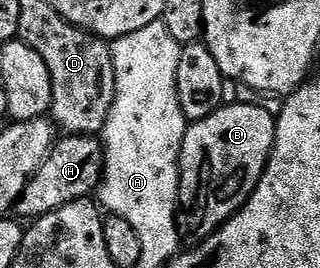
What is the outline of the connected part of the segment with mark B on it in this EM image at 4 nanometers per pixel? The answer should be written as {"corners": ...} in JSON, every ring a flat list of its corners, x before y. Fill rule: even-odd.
{"corners":[[233,103,230,107,225,107,225,105,218,106,217,110,213,111,205,119,198,119,196,121,190,122,186,126,183,134,179,139,179,150,175,155,175,162,177,165,177,193,175,196,175,227,179,232,180,238,193,239,189,241,200,241,205,238,207,235,213,234,234,211,237,210,239,203,237,199,237,194,241,191,241,186,245,182,248,184,250,182,249,175,252,177,260,176,264,166,265,160,269,157,269,151,273,147,273,129,275,126,275,119,272,114,268,115,261,107,256,107,253,103]]}

